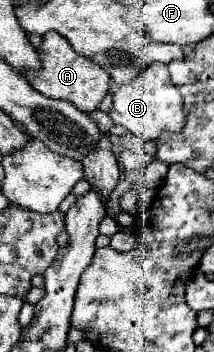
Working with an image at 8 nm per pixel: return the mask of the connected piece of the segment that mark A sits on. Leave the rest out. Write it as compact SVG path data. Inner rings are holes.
M48 31L44 35L44 43L40 45L38 55L42 61L42 69L26 73L26 79L34 85L38 93L52 97L52 99L66 99L84 113L98 109L98 105L102 103L102 99L106 97L110 89L110 75L98 63L76 53L72 45L68 43L68 39L56 31Z

